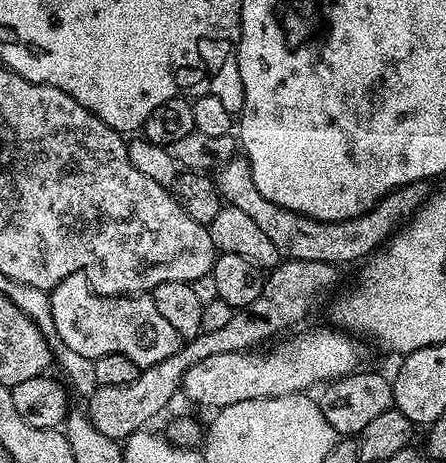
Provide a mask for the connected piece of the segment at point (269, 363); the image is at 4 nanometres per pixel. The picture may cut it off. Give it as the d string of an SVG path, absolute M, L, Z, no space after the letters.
M315 329L312 333L303 333L277 346L268 357L259 353L263 351L209 355L209 359L201 359L201 363L194 364L183 373L182 396L199 405L212 405L212 410L218 411L245 399L289 397L292 393L311 391L318 381L337 381L356 372L360 365L359 345L355 342L358 340L336 329Z

